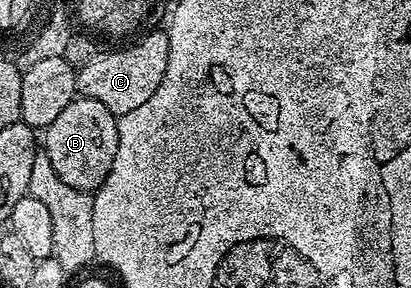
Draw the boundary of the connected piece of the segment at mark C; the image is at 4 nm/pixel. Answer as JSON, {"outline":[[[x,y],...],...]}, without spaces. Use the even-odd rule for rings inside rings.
{"outline":[[[165,30],[150,31],[131,47],[118,47],[115,51],[104,49],[99,57],[77,68],[77,94],[84,99],[100,101],[116,117],[132,113],[156,93],[160,81],[164,81],[164,69],[168,69],[168,37]]]}

